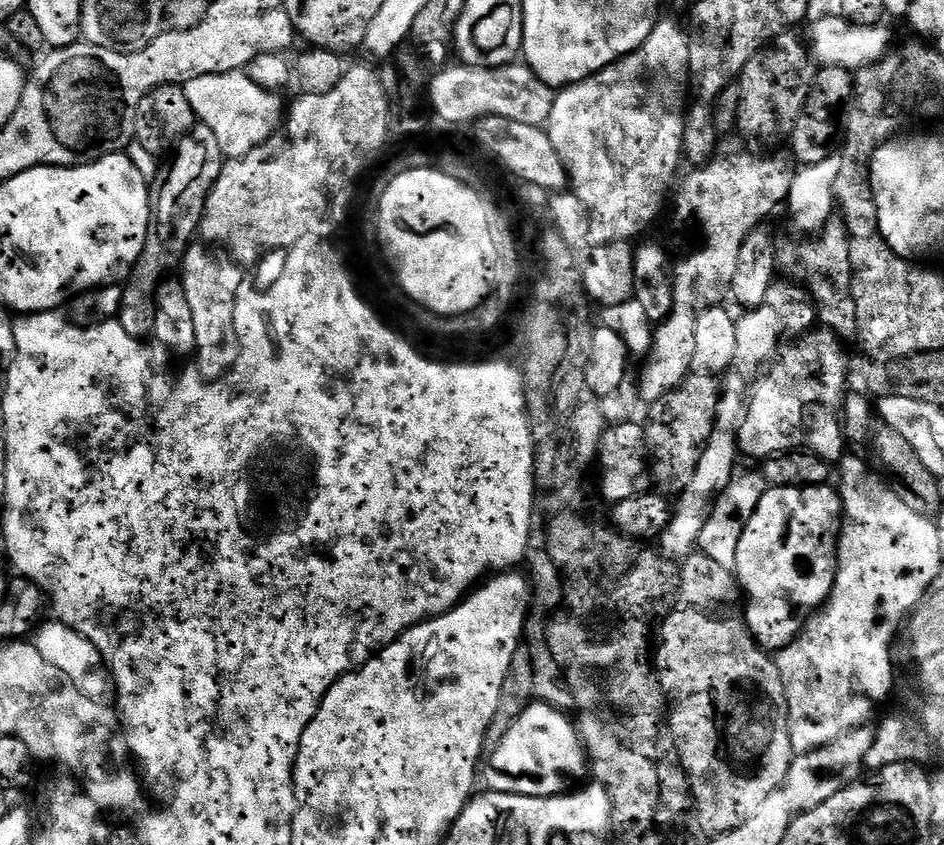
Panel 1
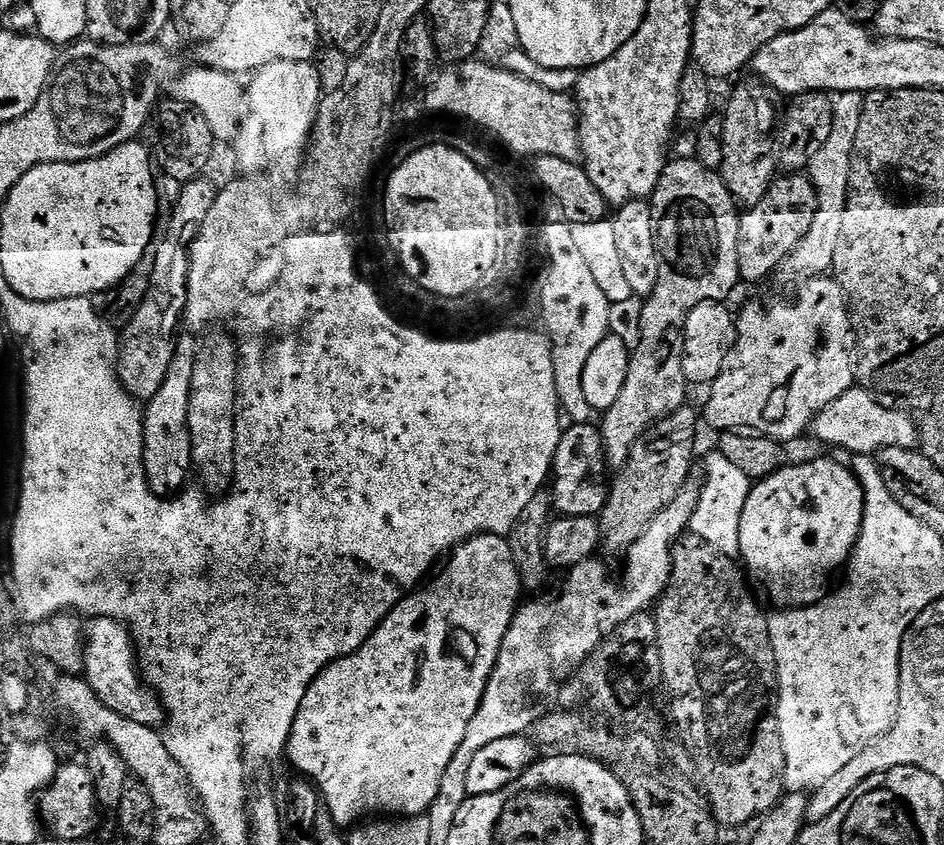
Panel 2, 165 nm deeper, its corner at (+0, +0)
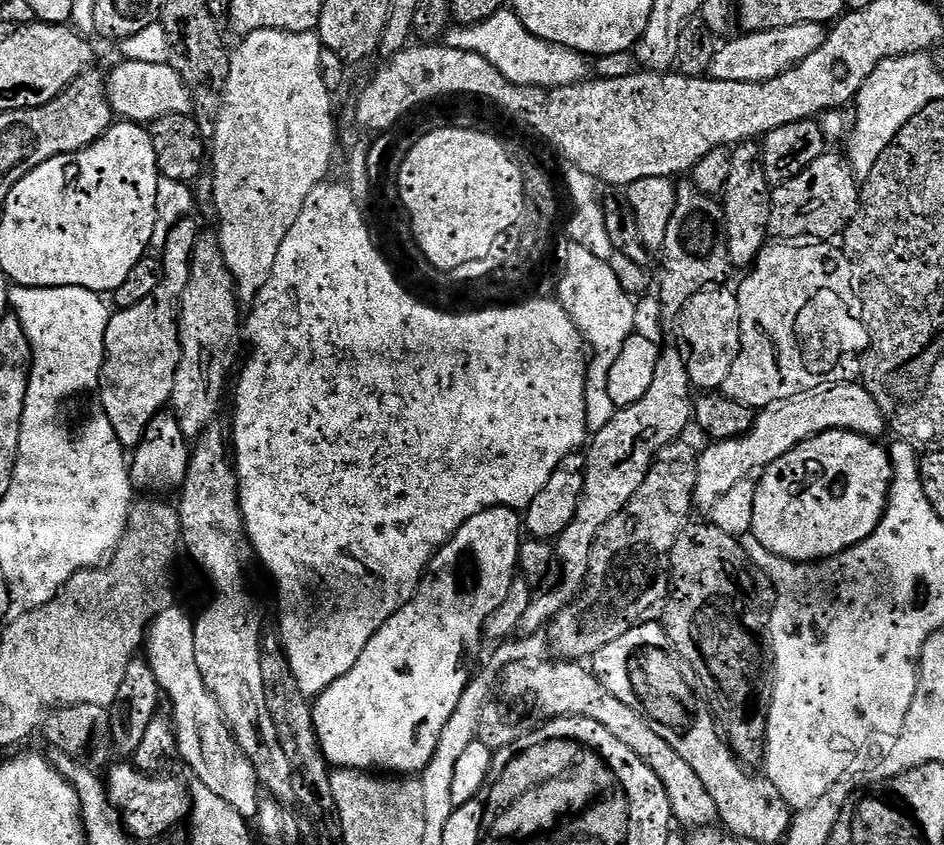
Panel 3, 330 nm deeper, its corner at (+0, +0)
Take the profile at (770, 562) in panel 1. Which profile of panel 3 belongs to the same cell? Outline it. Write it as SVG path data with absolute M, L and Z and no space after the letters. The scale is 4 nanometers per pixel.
M823 432L794 446L790 454L763 469L760 478L755 485L751 535L782 559L811 564L845 552L874 534L888 508L892 459L888 456L888 448L871 436L859 436L856 432Z

